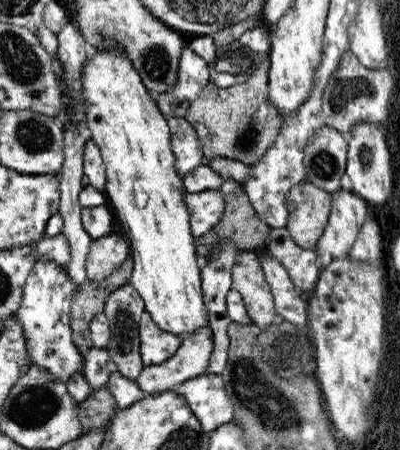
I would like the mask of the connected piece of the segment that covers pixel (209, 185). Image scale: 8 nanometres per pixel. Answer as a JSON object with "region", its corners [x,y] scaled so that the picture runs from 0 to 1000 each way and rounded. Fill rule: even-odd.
{"region":[[[518,362],[478,380],[478,387],[458,389],[453,400],[458,400],[468,429],[535,420],[568,436],[605,411],[583,398],[553,393],[530,373],[523,373]]]}

